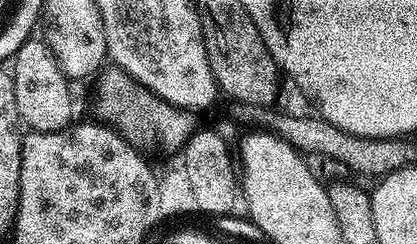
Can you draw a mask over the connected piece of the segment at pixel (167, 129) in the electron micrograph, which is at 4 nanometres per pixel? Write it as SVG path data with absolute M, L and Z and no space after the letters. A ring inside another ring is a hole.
M113 64L99 73L96 82L100 84L98 94L105 114L122 116L124 121L132 124L138 123L140 117L145 115L145 128L154 136L159 148L164 152L181 151L198 128L195 118L197 115L191 109L177 108L159 99L155 94L147 92L138 85L123 69Z

